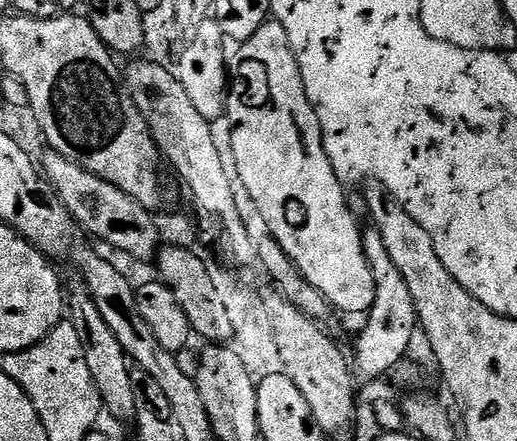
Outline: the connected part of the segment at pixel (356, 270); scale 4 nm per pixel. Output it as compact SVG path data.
M269 19L250 39L242 42L236 49L239 50L237 50L236 53L234 50L233 56L229 61L229 88L227 90L227 112L225 114L226 120L229 119L231 124L235 125L239 121L239 125L235 125L231 129L231 151L235 159L235 165L233 161L234 176L241 184L241 189L245 197L245 192L247 192L248 199L255 204L255 209L259 212L259 217L263 220L264 227L271 232L268 233L270 240L276 241L285 251L285 255L289 255L289 259L293 259L293 263L301 271L303 278L309 283L313 283L313 287L317 287L319 294L321 294L325 300L331 302L332 306L334 306L338 312L340 309L340 314L366 314L371 310L375 302L375 280L373 279L371 264L367 262L367 256L363 250L361 225L360 222L356 221L354 215L350 213L349 207L346 206L347 194L345 192L345 186L337 179L337 175L329 163L329 155L325 155L323 136L321 135L321 123L317 119L315 108L309 103L309 99L305 95L305 83L301 79L301 71L295 58L295 52L289 43L289 35L285 35L285 27L281 27L279 21Z

